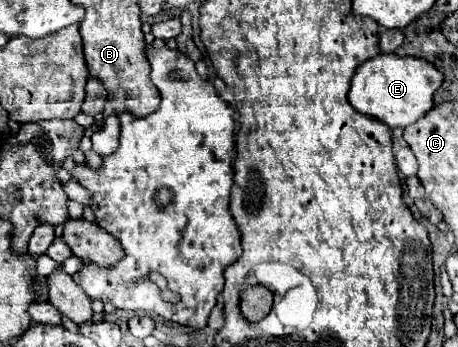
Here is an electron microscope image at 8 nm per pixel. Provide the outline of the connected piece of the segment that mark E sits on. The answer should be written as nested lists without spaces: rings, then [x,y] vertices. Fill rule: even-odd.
[[[378,54],[356,68],[348,100],[360,114],[368,114],[390,128],[406,128],[434,106],[432,96],[440,88],[442,80],[442,74],[426,60],[414,56]]]

